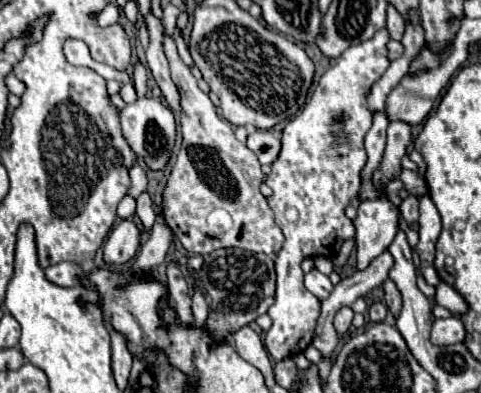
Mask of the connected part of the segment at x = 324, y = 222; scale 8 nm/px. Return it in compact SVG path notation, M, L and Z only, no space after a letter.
M387 29L377 31L373 39L349 47L339 57L339 63L319 79L311 101L283 129L281 153L265 179L273 189L269 207L285 235L285 245L275 257L277 295L267 311L273 325L263 341L275 361L303 353L315 335L321 301L305 289L301 261L317 255L333 259L343 241L355 237L355 227L347 219L345 207L361 189L359 173L367 163L363 139L373 119L367 109L367 93L389 67L387 41Z

